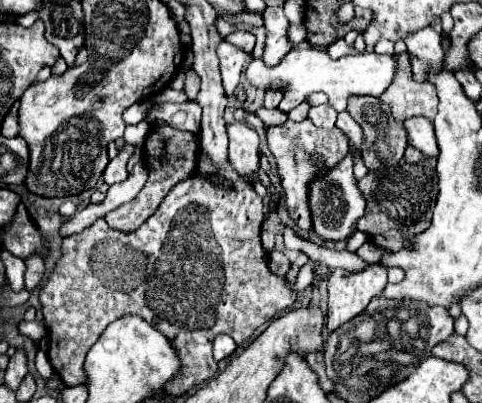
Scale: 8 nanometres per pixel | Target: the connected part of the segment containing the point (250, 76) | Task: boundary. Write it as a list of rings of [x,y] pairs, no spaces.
[[[302,45],[302,47],[290,49],[284,55],[284,59],[274,67],[266,65],[262,59],[252,59],[244,71],[244,77],[256,89],[280,91],[284,95],[280,103],[280,111],[284,113],[298,107],[308,95],[320,93],[320,91],[328,95],[328,103],[336,111],[344,111],[346,101],[352,95],[380,97],[384,93],[384,89],[394,79],[394,59],[392,55],[378,55],[378,53],[358,53],[358,55],[346,55],[340,59],[332,59],[328,51],[322,47]]]

